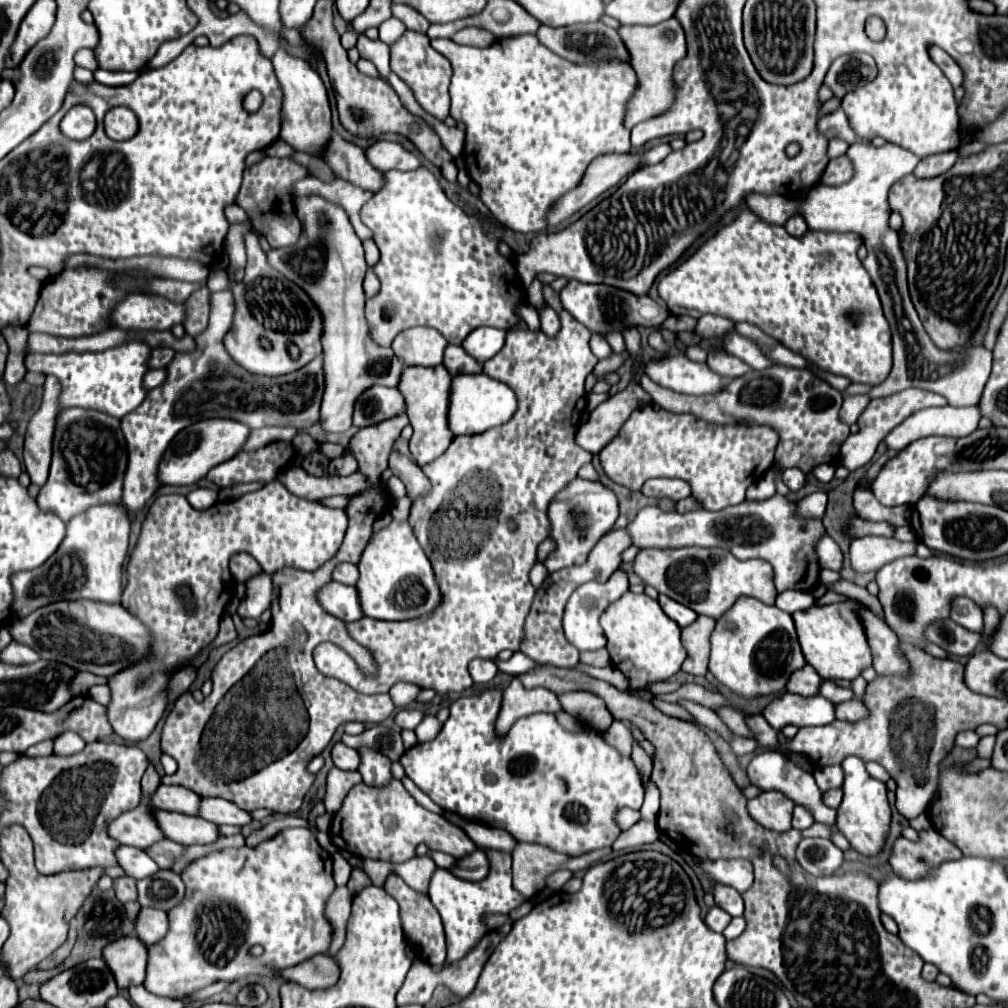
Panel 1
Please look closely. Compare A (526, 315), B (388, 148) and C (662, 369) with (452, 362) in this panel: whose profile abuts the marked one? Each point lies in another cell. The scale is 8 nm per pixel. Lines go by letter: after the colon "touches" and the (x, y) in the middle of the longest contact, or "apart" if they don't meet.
A: apart
B: apart
C: apart

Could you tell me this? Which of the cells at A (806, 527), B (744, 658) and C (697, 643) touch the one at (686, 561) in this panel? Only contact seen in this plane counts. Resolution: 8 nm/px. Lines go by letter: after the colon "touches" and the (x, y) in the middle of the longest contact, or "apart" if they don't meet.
A: touches (727, 550)
B: touches (745, 597)
C: touches (708, 616)

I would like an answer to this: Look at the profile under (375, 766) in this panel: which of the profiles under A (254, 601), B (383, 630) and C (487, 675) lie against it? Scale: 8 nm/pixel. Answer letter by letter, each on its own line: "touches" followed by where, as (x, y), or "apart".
A: apart
B: apart
C: apart

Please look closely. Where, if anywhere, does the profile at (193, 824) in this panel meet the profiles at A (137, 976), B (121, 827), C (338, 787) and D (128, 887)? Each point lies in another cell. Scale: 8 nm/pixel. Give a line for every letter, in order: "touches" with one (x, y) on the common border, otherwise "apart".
A: apart
B: touches (158, 824)
C: apart
D: apart

